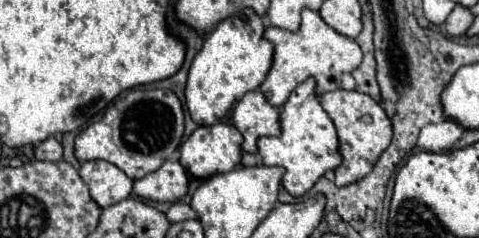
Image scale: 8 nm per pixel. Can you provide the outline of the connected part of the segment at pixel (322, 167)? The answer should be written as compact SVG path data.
M308 78L290 94L286 104L280 108L280 136L258 138L258 154L262 156L262 162L266 166L282 166L286 170L282 176L282 186L296 198L308 192L328 170L336 170L336 166L340 166L336 128L326 110L320 106L318 96L314 94L314 86L314 78Z

